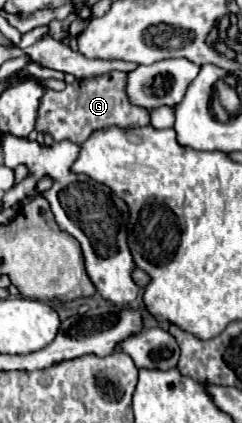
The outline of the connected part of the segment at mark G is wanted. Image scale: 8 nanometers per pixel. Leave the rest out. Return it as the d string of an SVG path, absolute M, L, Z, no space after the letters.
M112 71L94 79L78 79L74 85L68 85L64 91L48 89L42 97L42 107L38 109L36 129L42 133L50 133L54 141L72 141L84 143L94 131L120 127L120 129L136 129L146 127L150 123L150 115L140 107L130 107L126 103L122 71Z

